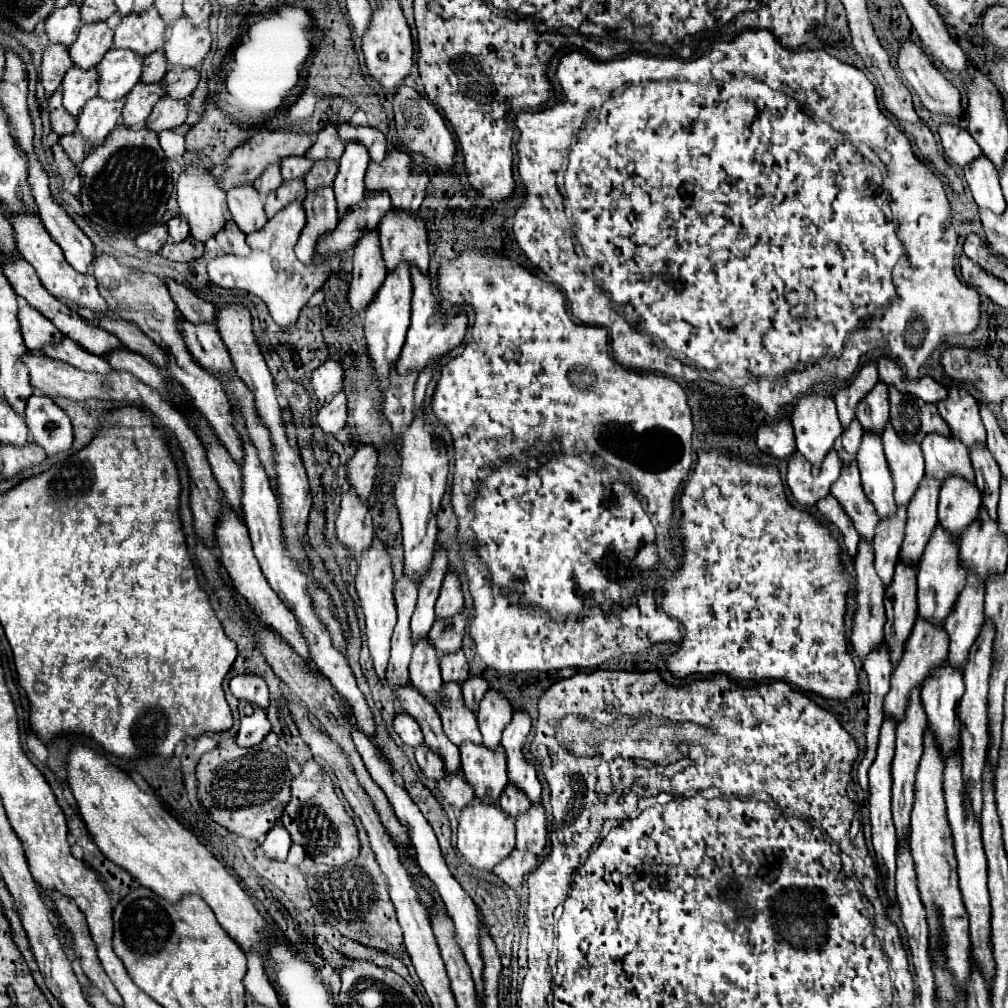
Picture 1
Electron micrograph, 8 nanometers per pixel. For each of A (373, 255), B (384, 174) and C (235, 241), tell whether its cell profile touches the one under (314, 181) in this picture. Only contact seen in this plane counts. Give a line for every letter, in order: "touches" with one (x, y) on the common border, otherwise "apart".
A: apart
B: apart
C: apart

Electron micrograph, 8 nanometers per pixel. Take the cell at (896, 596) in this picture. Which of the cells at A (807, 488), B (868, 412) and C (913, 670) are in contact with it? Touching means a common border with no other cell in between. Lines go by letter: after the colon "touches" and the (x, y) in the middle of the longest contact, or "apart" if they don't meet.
A: apart
B: apart
C: touches (906, 639)

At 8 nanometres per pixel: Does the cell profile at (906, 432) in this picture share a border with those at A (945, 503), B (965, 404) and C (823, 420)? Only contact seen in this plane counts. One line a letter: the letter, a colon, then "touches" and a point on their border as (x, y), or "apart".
A: apart
B: touches (943, 418)
C: apart

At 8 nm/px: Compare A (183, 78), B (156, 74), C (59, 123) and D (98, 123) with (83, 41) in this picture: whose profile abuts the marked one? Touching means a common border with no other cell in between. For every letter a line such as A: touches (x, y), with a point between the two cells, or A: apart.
A: apart
B: apart
C: apart
D: apart

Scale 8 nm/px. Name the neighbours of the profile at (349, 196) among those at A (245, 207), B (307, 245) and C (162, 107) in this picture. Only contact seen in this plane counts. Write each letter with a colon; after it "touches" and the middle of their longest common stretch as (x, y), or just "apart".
A: apart
B: touches (335, 200)
C: apart

